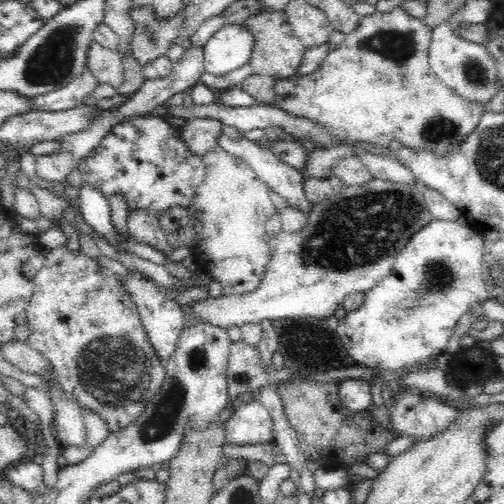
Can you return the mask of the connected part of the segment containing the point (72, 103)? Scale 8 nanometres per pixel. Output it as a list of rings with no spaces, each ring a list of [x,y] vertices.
[[[88,69],[72,79],[64,88],[33,98],[32,110],[42,112],[61,112],[82,105],[84,98],[92,94],[99,82]]]

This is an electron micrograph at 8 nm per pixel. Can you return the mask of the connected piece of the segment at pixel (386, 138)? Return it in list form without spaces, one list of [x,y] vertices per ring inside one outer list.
[[[402,6],[392,12],[377,12],[361,17],[359,25],[310,74],[275,81],[276,107],[288,114],[322,125],[338,139],[388,145],[392,140],[412,149],[428,149],[445,155],[457,147],[478,126],[485,109],[478,102],[468,102],[448,88],[433,72],[429,49],[433,28],[413,18]]]

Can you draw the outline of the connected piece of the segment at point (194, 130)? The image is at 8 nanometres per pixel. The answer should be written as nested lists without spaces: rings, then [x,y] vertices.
[[[194,118],[186,121],[180,133],[190,153],[202,157],[217,145],[218,136],[222,134],[222,126],[224,124],[216,118]]]

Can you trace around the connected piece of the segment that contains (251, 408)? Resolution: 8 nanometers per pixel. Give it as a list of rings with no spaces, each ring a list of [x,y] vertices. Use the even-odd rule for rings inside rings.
[[[254,398],[240,404],[224,427],[226,443],[237,446],[271,443],[273,440],[271,414]]]

